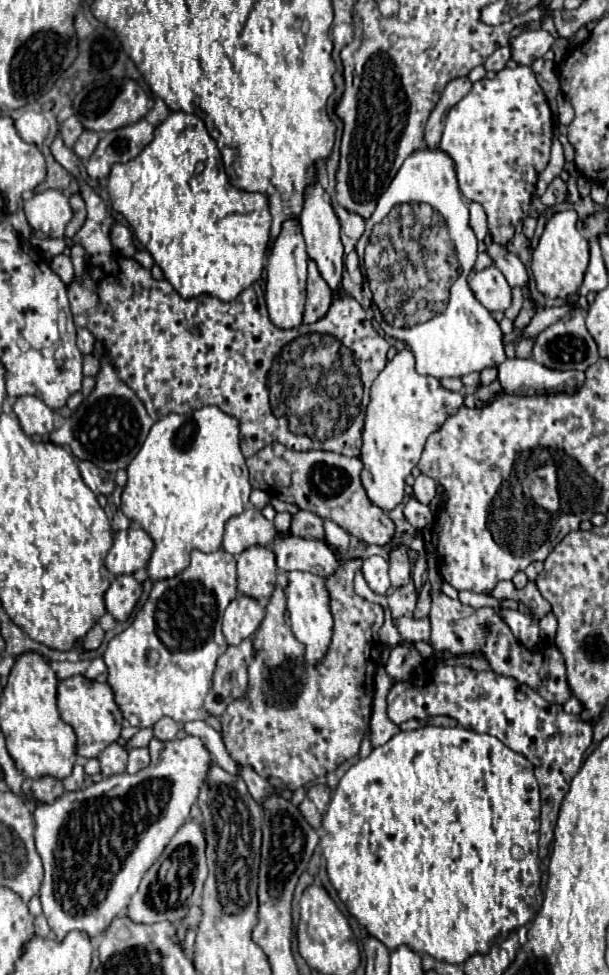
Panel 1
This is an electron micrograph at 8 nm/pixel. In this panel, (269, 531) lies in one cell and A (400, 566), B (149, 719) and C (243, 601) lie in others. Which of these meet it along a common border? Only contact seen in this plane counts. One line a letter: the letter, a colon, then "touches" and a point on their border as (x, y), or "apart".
A: apart
B: touches (228, 552)
C: apart

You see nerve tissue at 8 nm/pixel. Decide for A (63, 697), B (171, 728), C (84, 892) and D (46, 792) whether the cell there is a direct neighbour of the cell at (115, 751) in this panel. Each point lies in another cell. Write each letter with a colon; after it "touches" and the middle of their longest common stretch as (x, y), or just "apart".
A: touches (106, 747)
B: apart
C: touches (114, 774)
D: apart

